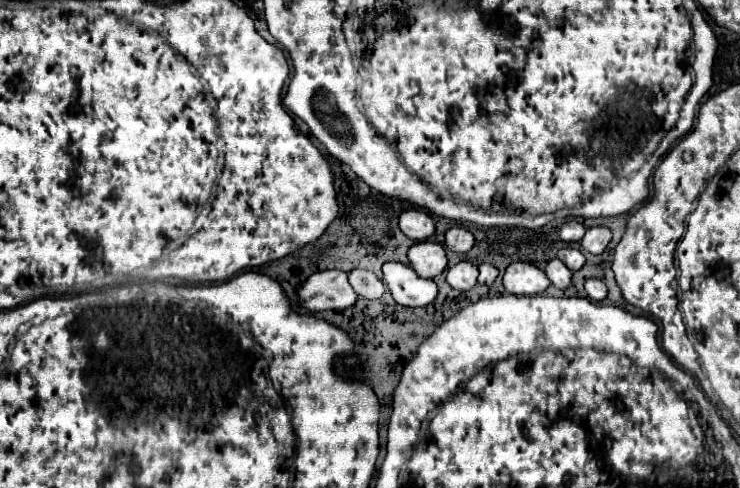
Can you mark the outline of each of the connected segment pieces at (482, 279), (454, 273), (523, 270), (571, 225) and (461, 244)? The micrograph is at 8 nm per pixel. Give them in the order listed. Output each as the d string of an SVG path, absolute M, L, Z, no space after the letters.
M482 263L480 265L480 277L478 277L478 283L480 285L492 285L498 277L498 269L490 263Z
M460 261L446 273L446 281L458 291L472 289L476 285L476 277L478 277L478 267L474 267L470 261Z
M512 263L504 273L504 287L508 293L514 295L540 295L550 281L546 279L544 271L530 263Z
M570 219L570 221L566 221L566 223L562 225L562 229L560 229L560 239L566 241L566 243L578 243L578 241L582 241L584 233L586 233L586 227L584 227L580 221Z
M452 227L446 231L446 247L456 253L468 253L474 247L474 235L464 227Z

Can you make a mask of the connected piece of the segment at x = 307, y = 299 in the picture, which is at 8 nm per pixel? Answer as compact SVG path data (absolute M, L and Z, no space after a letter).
M318 271L298 291L300 305L306 311L318 313L326 309L346 309L358 299L356 291L348 283L348 273L344 271Z

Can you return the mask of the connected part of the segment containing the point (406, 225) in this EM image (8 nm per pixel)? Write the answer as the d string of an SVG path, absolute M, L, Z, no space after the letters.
M408 209L400 215L400 229L406 237L414 241L424 241L436 233L434 219L420 209Z

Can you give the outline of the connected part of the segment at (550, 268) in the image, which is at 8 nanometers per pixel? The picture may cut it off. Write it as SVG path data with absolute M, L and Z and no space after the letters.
M552 259L546 265L546 275L552 281L552 285L556 285L562 291L570 285L570 279L572 279L572 271L560 259Z

